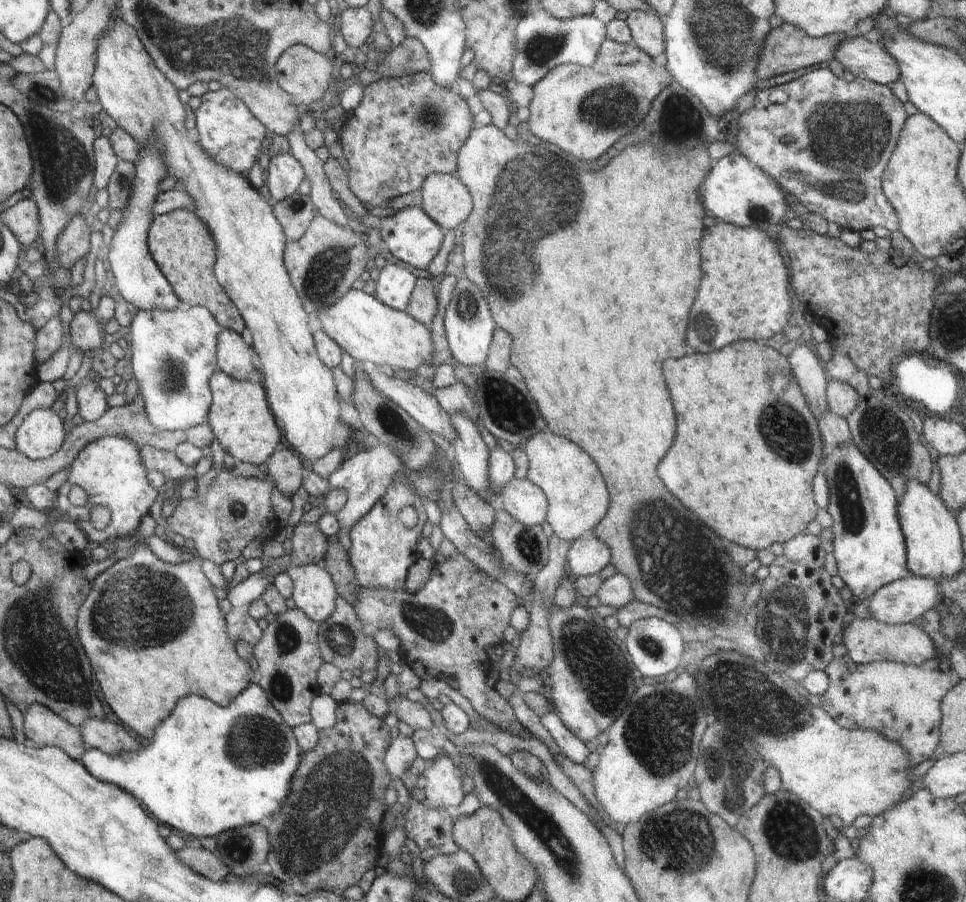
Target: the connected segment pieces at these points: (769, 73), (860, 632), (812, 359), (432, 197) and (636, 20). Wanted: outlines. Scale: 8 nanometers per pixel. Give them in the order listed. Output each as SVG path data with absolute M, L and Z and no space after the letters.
M782 23L781 26L773 28L766 35L761 46L755 75L760 80L769 79L773 76L778 76L778 74L784 74L799 68L810 68L810 66L828 62L832 60L836 47L844 37L850 37L850 34L834 33L833 35L824 35L823 37L811 37L794 25Z
M851 617L842 634L844 635L843 643L848 649L848 656L857 665L874 661L892 661L918 666L936 654L930 637L920 627L912 623L893 625L874 619Z
M800 344L787 359L809 409L818 417L829 408L826 396L829 380L828 376L824 375L816 353L806 345Z
M430 173L420 193L422 210L445 229L462 227L474 212L470 188L455 175Z
M652 10L630 11L627 25L631 30L632 44L654 58L665 51L665 34L661 17Z

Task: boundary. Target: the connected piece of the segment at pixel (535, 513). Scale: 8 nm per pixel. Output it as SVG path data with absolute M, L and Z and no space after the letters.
M512 477L504 486L499 499L503 509L522 524L541 526L546 521L549 509L546 495L528 478Z

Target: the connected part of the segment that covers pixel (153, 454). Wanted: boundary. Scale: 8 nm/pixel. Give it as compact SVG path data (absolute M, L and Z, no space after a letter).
M148 445L139 448L144 464L151 470L158 470L164 474L166 480L180 480L182 476L192 476L195 468L188 468L175 452L168 452Z

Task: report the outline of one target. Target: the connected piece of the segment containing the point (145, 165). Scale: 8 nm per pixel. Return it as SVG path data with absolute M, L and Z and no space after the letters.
M157 145L150 147L141 146L141 159L135 165L135 183L133 184L133 194L129 198L123 212L119 229L115 231L111 246L104 250L103 255L108 261L108 268L112 268L114 277L110 282L115 283L120 296L141 310L162 309L174 310L182 308L182 302L171 283L160 270L150 251L150 244L146 244L146 238L150 238L150 224L152 205L155 198L159 196L159 183L168 171L163 165L161 151Z

